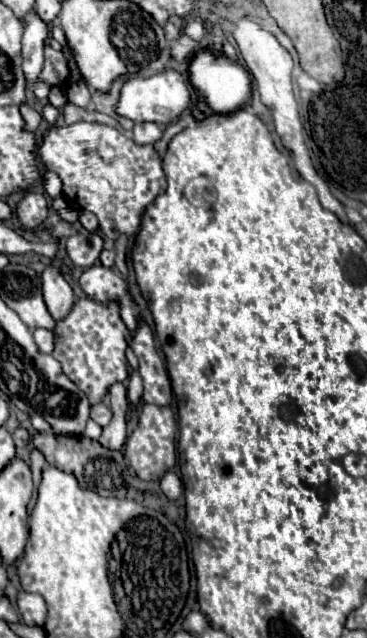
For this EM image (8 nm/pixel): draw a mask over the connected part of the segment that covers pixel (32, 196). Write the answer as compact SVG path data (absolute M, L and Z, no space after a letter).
M36 190L26 192L24 200L16 208L16 216L20 218L24 228L36 228L38 224L42 224L48 216L48 204L44 196Z

